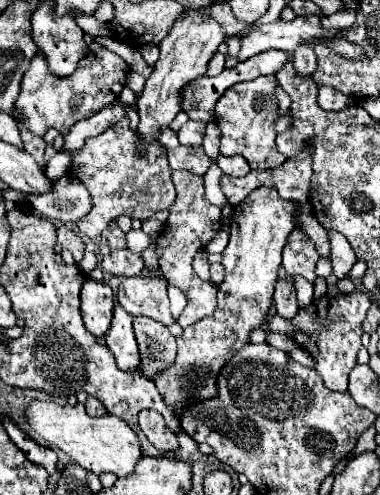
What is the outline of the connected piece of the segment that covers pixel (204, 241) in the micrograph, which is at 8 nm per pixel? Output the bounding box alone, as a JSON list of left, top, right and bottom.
[156,171,220,327]

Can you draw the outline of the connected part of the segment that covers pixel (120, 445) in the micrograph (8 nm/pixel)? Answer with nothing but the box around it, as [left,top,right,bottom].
[24,399,140,477]

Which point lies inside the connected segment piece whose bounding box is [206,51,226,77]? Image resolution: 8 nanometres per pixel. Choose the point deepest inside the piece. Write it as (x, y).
(216, 64)

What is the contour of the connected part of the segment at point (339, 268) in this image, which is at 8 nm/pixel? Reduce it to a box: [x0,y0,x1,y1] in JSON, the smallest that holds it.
[328,231,356,277]

